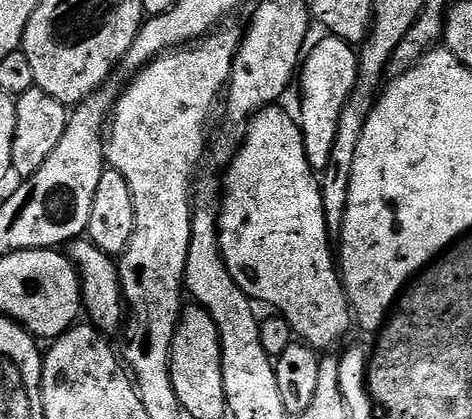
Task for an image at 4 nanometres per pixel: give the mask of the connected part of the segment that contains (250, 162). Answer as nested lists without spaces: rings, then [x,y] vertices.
[[[269,107],[262,109],[253,117],[251,123],[248,125],[248,133],[244,136],[244,143],[240,146],[240,152],[236,154],[236,158],[223,174],[222,196],[218,210],[220,250],[224,256],[226,267],[230,271],[230,275],[234,275],[234,283],[238,283],[238,287],[242,287],[245,295],[251,297],[253,302],[259,303],[261,306],[263,306],[262,304],[269,305],[272,308],[269,310],[275,311],[279,316],[286,318],[290,323],[293,334],[303,344],[311,345],[317,351],[332,351],[335,350],[332,348],[347,335],[348,328],[353,328],[354,314],[350,308],[348,295],[344,292],[344,283],[341,274],[338,272],[338,261],[334,256],[333,242],[332,245],[328,242],[330,234],[324,208],[322,207],[320,183],[317,174],[313,172],[310,163],[307,161],[306,147],[303,145],[303,131],[300,129],[297,118],[293,114],[291,117],[286,110],[280,108]]]

